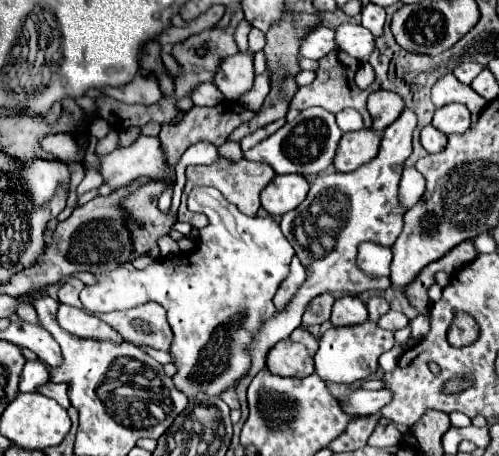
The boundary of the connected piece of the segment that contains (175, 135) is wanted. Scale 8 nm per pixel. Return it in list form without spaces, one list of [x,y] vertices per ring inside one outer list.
[[[224,100],[220,102],[218,106],[212,106],[212,108],[200,108],[200,106],[194,106],[192,110],[184,112],[182,120],[178,124],[164,124],[162,126],[162,132],[160,132],[160,142],[162,142],[162,152],[166,156],[166,162],[174,168],[180,160],[180,156],[196,142],[210,142],[214,146],[220,146],[226,142],[228,134],[238,128],[240,124],[244,122],[250,122],[256,114],[248,108],[244,108],[240,102],[230,102],[230,100]]]

